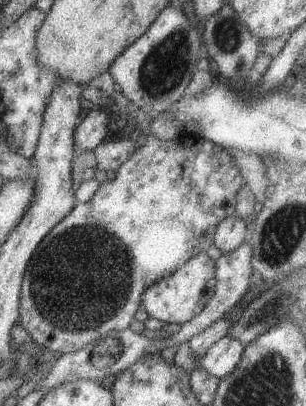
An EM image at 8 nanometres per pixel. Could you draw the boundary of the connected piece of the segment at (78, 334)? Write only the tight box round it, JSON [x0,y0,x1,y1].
[18,131,245,355]

